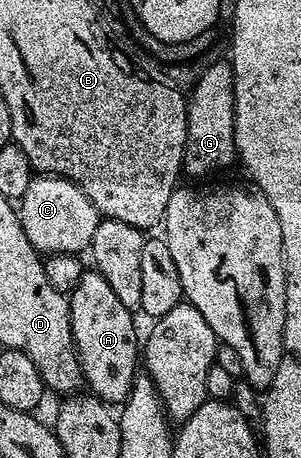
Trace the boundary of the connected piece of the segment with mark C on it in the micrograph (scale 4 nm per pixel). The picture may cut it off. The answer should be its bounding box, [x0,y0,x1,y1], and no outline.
[19,176,98,255]

